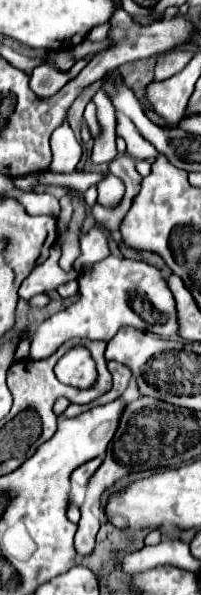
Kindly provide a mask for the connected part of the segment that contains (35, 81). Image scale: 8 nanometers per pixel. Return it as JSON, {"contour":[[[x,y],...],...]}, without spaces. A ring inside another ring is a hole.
{"contour":[[[89,54],[79,62],[75,62],[75,66],[69,72],[59,72],[57,68],[51,68],[48,64],[41,64],[33,70],[31,74],[31,90],[39,96],[39,98],[51,98],[55,96],[71,78],[75,78],[95,54]]]}

